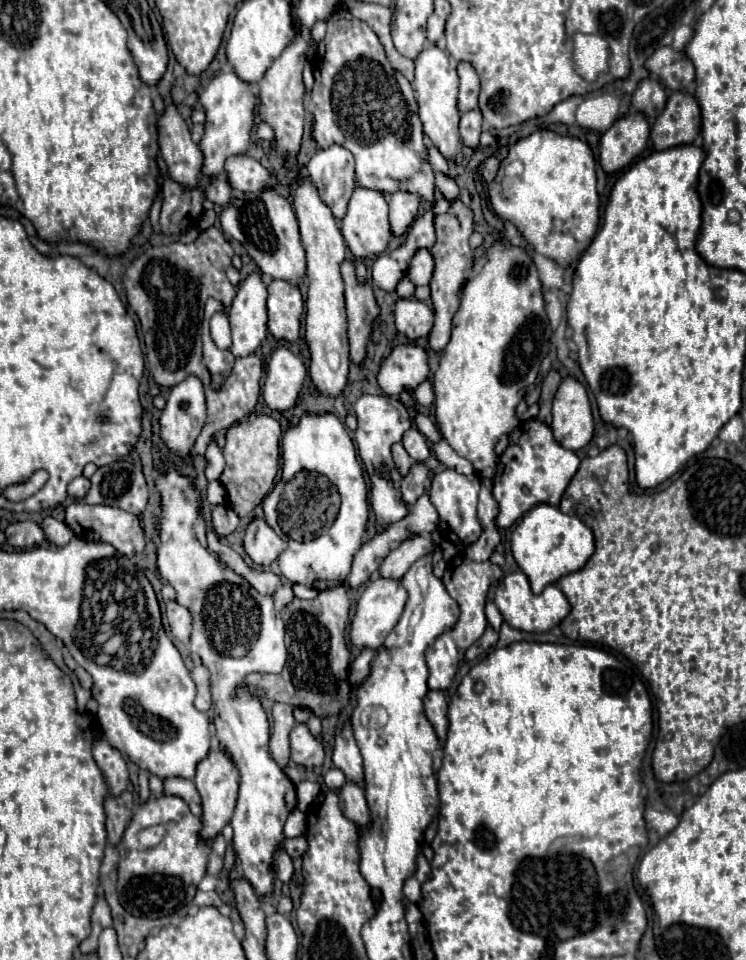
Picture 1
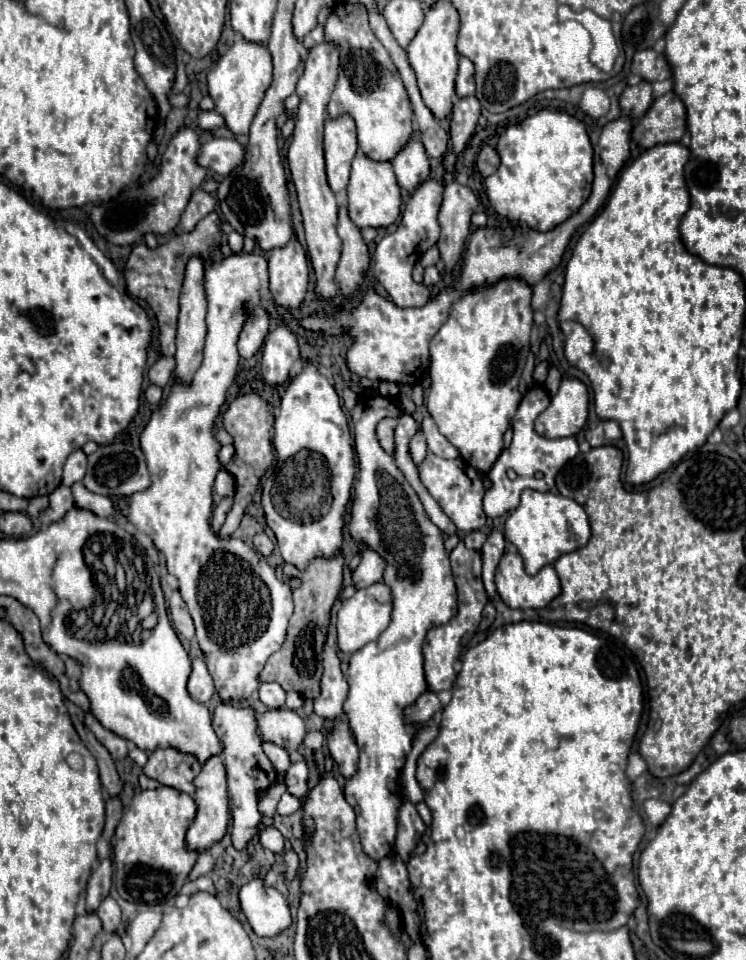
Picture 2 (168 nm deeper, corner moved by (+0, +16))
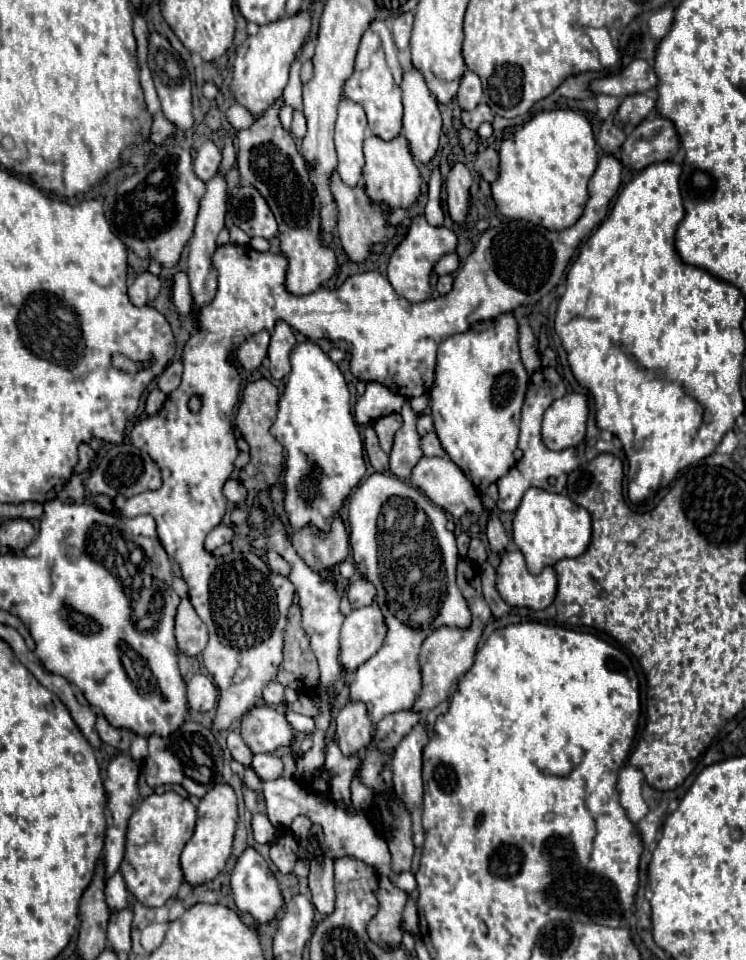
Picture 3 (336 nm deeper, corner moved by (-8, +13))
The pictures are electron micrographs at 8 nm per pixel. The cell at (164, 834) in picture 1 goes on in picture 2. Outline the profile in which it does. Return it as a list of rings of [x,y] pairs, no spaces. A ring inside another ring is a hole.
[[[170,786],[142,790],[132,798],[132,804],[116,826],[116,834],[112,838],[116,864],[114,884],[124,900],[160,904],[180,892],[198,858],[198,852],[190,850],[186,844],[186,832],[196,810],[196,802],[186,792]]]

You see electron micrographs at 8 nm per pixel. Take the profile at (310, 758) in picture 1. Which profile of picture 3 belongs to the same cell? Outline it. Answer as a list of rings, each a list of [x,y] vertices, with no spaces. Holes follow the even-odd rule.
[[[264,705],[252,707],[240,721],[244,743],[252,753],[272,753],[278,747],[290,747],[294,731],[282,711]]]

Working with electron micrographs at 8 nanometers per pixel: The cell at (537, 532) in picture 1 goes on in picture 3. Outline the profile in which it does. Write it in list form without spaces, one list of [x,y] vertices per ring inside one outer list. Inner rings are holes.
[[[530,487],[514,515],[512,539],[526,559],[530,573],[538,575],[546,565],[554,565],[566,557],[578,557],[586,551],[592,535],[590,513],[574,503],[570,497],[558,493],[546,493],[544,489]]]

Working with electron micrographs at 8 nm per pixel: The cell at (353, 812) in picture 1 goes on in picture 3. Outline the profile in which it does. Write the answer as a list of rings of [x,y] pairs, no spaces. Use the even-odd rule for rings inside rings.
[[[348,701],[336,717],[336,739],[344,755],[364,751],[372,739],[372,721],[362,701]]]

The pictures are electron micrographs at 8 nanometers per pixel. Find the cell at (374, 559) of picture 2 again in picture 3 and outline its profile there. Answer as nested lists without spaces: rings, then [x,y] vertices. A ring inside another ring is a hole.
[[[364,577],[354,579],[350,583],[350,587],[348,587],[348,599],[352,603],[352,609],[360,609],[360,607],[372,605],[374,603],[374,595],[376,595],[374,585]]]

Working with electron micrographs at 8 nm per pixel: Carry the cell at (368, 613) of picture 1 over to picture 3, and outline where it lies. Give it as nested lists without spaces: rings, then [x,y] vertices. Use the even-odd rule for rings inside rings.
[[[376,603],[352,611],[340,631],[340,663],[346,671],[356,671],[384,643],[386,623]]]

